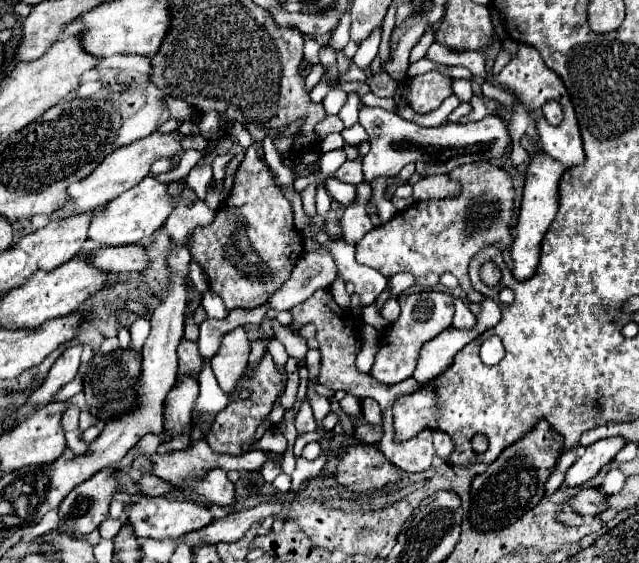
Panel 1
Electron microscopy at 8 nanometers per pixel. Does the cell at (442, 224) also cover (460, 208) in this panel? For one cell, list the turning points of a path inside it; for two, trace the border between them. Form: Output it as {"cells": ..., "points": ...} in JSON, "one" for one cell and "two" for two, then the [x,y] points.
{"cells":"one","points":[[451,213]]}

